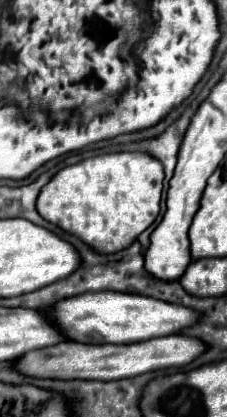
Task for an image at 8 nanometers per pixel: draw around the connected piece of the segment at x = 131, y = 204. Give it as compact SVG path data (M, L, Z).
M112 152L100 154L94 158L80 160L72 166L62 168L40 192L38 196L38 212L52 224L62 230L76 234L80 240L90 244L98 252L118 252L118 248L126 248L132 244L136 236L140 236L158 216L160 212L160 196L162 196L164 170L162 164L146 154L146 152Z

